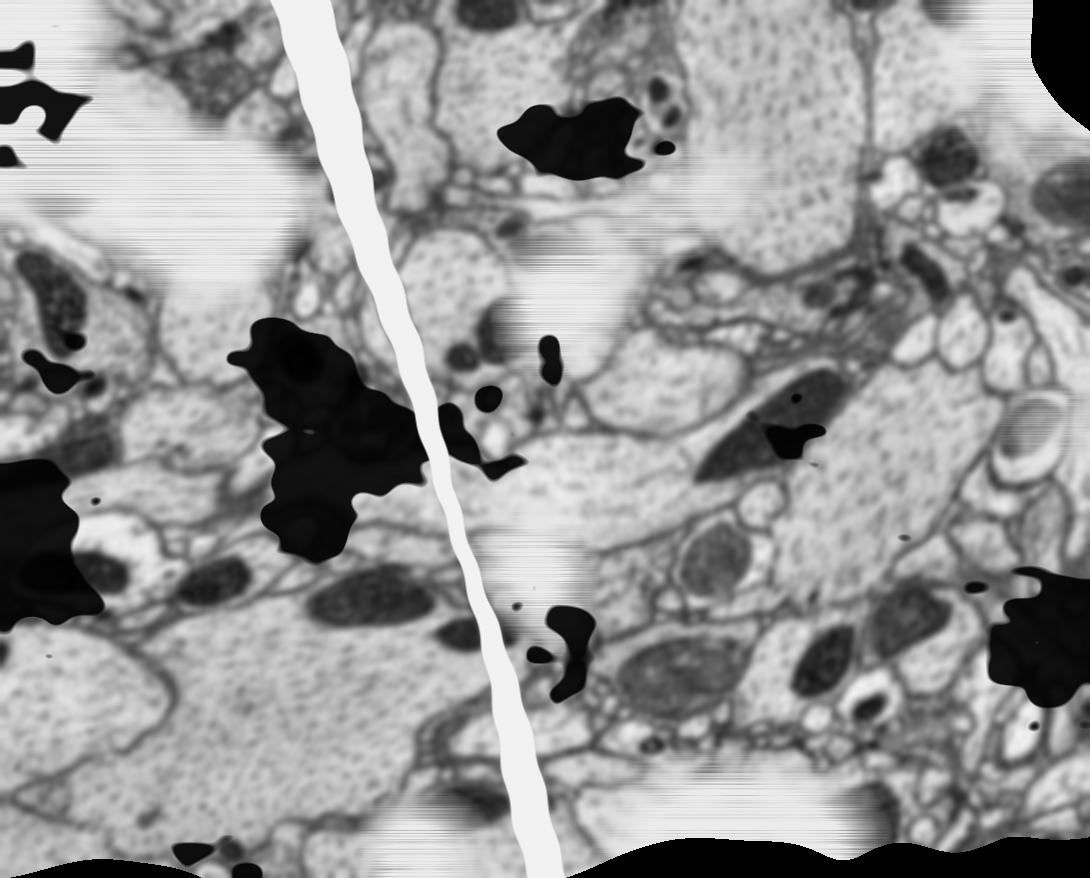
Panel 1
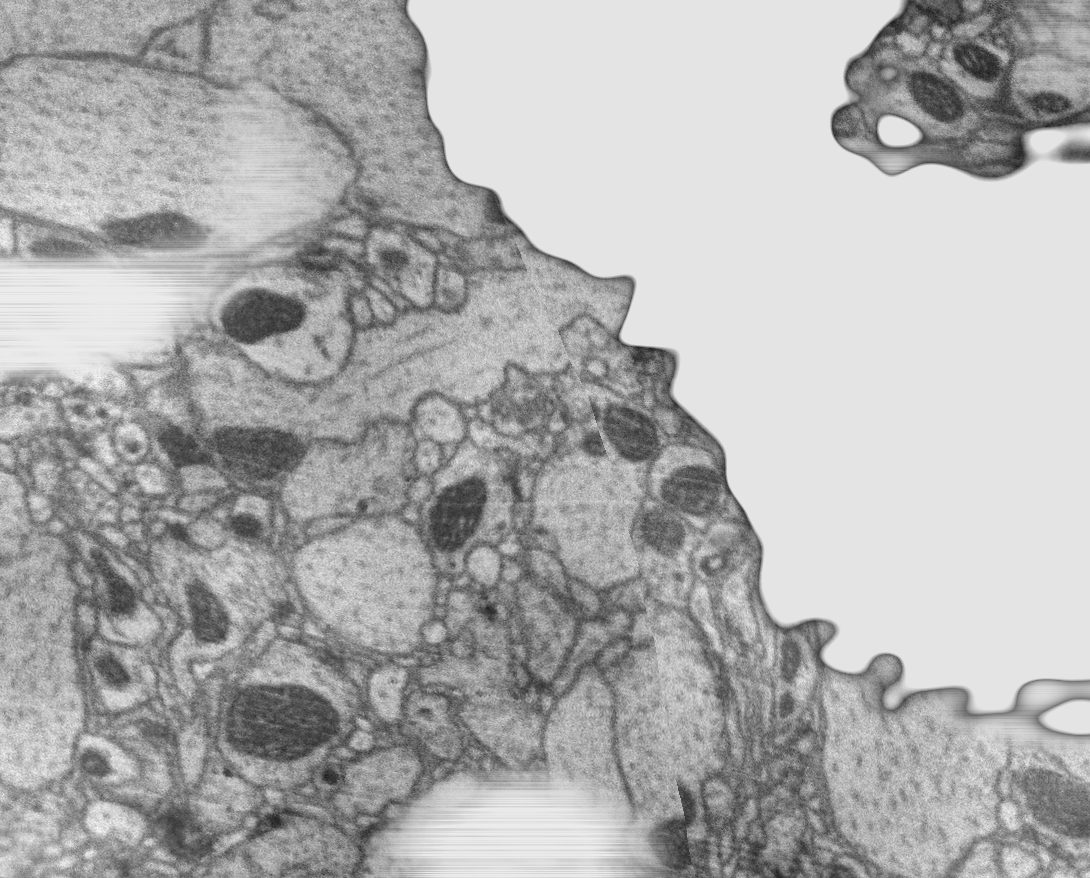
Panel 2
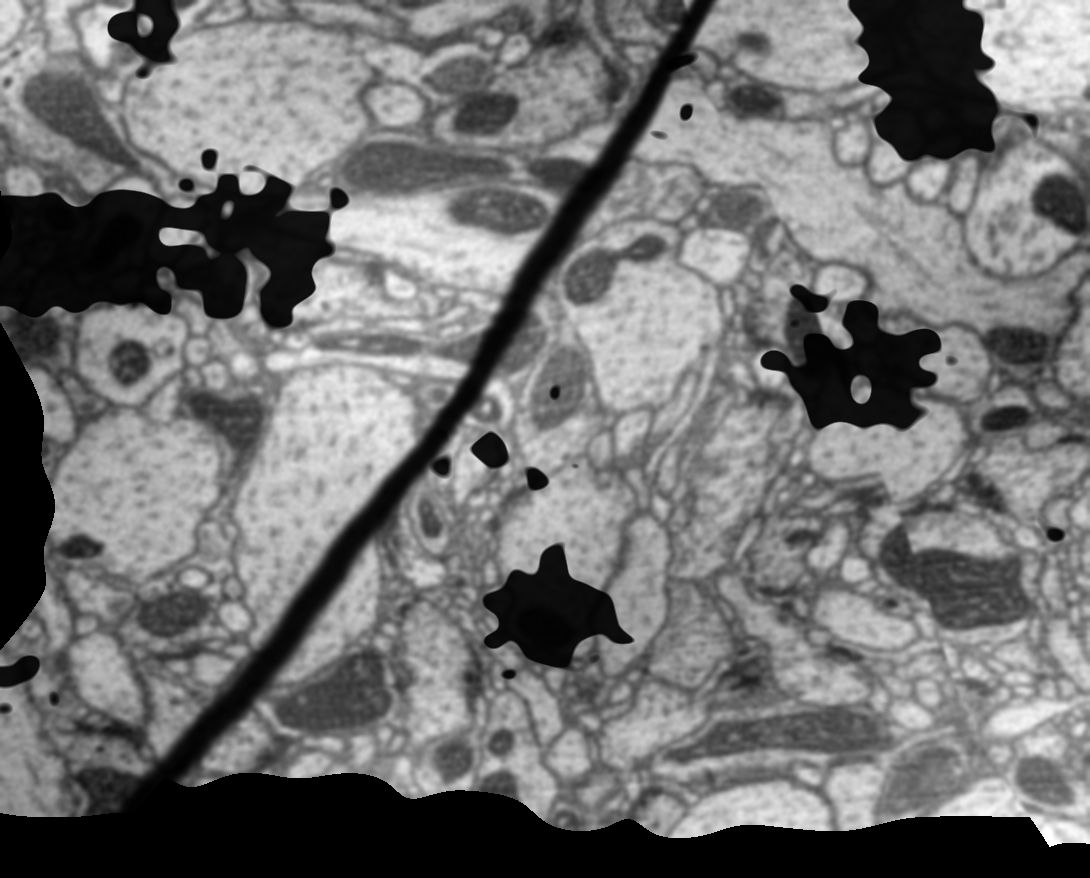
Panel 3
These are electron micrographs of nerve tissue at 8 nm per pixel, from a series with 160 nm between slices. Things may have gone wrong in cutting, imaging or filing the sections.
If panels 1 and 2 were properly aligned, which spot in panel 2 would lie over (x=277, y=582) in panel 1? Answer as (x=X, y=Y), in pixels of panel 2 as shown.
(x=427, y=239)

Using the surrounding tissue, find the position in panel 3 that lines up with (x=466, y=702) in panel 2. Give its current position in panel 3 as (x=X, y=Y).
(x=752, y=528)

